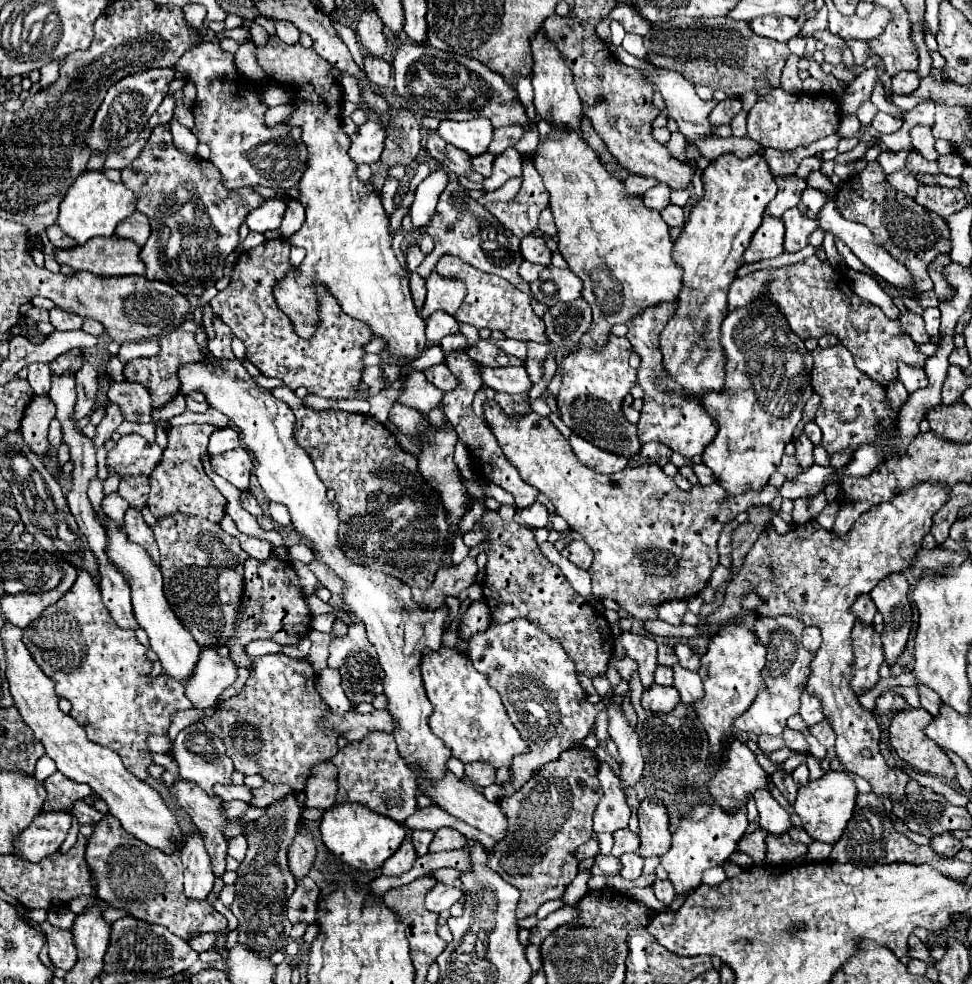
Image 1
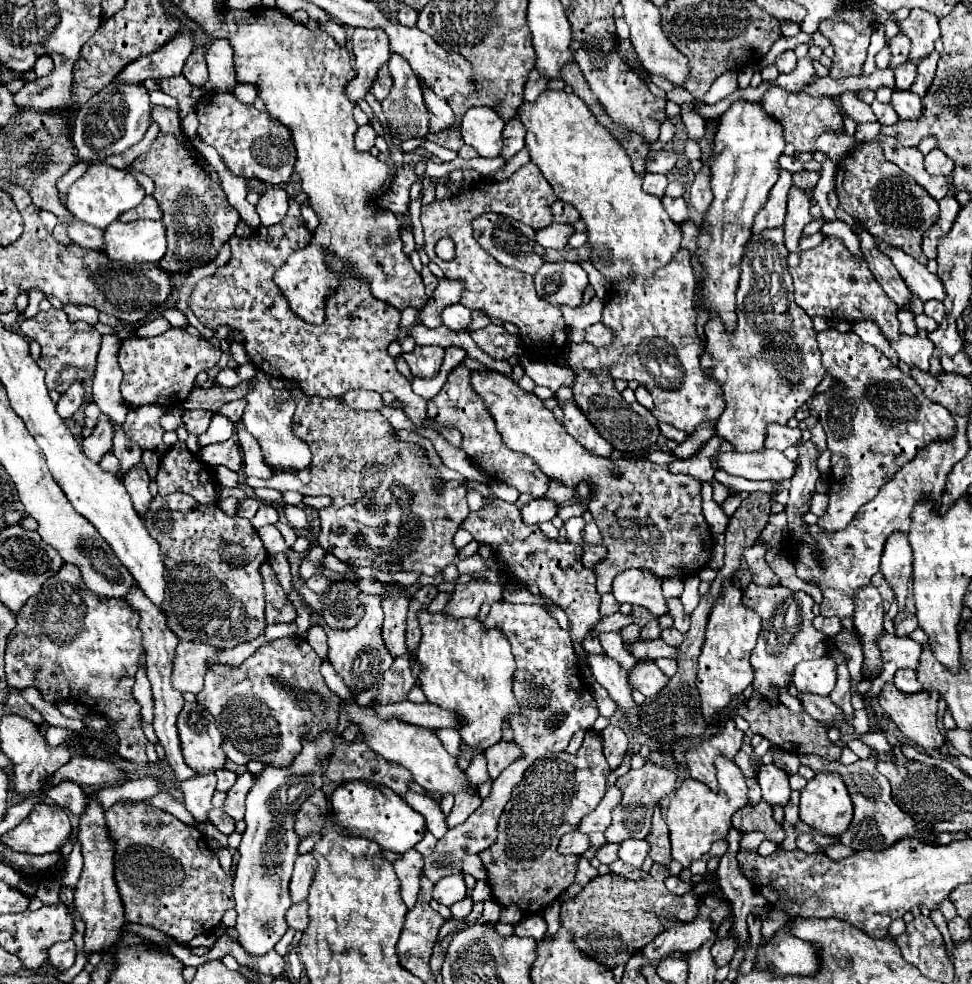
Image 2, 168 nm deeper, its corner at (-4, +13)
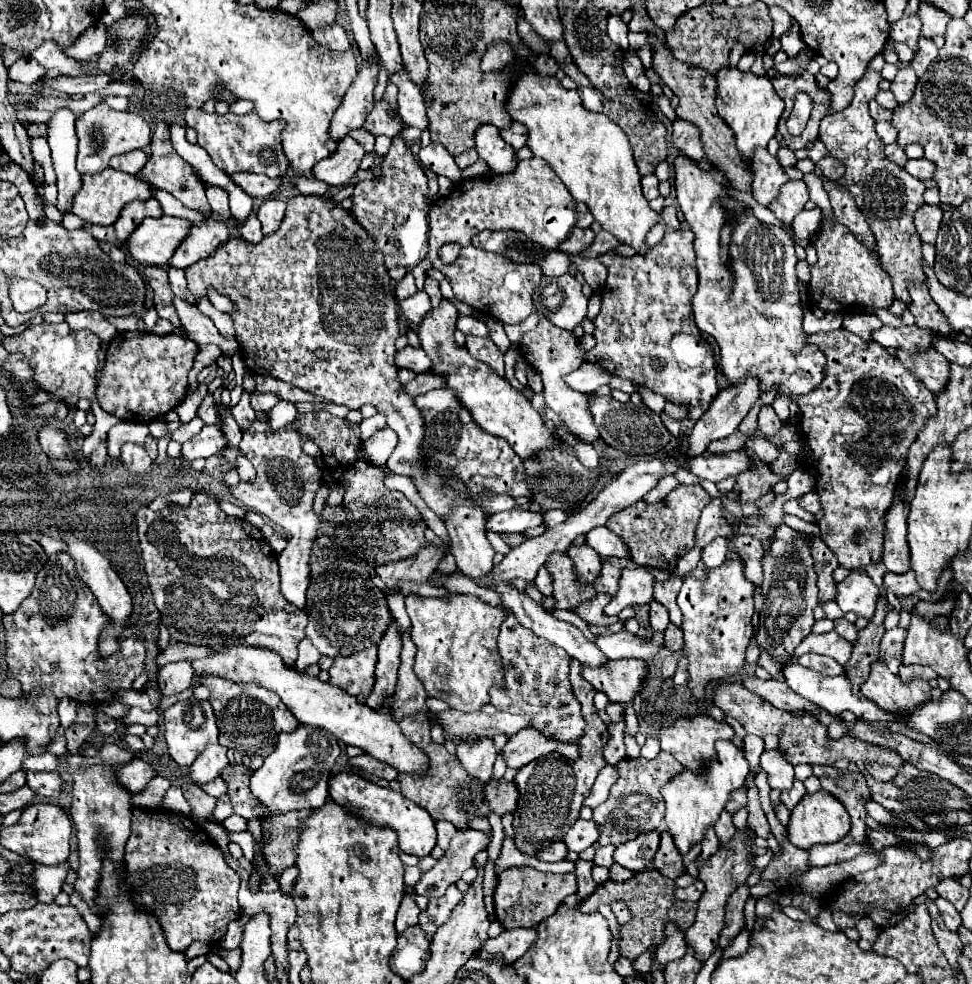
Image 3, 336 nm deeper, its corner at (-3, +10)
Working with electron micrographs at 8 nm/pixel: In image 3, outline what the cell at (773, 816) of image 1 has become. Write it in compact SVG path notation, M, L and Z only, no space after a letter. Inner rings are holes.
M771 749L761 755L761 769L769 775L771 789L789 789L793 785L793 765L785 759L781 749Z

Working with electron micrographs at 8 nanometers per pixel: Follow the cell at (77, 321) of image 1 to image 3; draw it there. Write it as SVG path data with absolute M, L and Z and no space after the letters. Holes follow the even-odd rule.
M83 311L83 313L69 313L65 317L65 323L73 329L73 331L79 331L79 329L89 329L93 331L101 341L111 341L117 333L117 329L97 311Z

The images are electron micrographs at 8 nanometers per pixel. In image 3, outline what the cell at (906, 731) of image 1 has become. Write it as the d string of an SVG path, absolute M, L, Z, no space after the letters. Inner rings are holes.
M879 659L871 665L869 679L861 683L861 695L875 701L887 711L907 713L931 699L931 687L927 681L921 679L903 683L901 677L893 675L887 669L885 661Z

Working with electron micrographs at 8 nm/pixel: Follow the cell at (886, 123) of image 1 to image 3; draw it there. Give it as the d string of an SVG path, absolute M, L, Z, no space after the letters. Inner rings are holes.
M875 99L869 101L869 115L875 121L891 121L891 111L885 111L885 107L881 107Z

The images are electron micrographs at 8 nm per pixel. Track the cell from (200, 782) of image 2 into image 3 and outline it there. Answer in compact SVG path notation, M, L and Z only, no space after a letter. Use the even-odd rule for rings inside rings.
M209 743L209 747L205 747L205 751L191 765L193 783L201 785L207 781L213 781L227 767L227 763L229 763L227 747L223 747L219 743Z

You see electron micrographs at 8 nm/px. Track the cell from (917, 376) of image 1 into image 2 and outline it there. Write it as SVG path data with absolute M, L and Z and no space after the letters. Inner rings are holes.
M902 336L898 342L890 342L890 344L898 352L900 360L906 362L910 368L918 368L922 372L928 370L930 358L934 352L934 344L930 344L928 338Z

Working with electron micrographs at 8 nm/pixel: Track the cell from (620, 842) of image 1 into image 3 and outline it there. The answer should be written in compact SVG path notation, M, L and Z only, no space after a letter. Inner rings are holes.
M661 751L651 761L647 761L643 757L639 757L639 759L625 757L615 767L619 771L619 777L611 787L609 799L593 809L593 821L599 827L599 841L597 843L617 847L621 843L635 839L637 835L641 835L645 831L663 827L665 801L663 801L659 789L665 781L679 775L683 771L683 767L681 767L681 763L677 763L677 759L673 755L669 755L665 751Z

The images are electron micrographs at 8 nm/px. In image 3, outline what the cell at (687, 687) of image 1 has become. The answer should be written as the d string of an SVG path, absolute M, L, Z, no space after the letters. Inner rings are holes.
M625 629L617 633L603 633L593 639L593 643L603 651L607 659L655 659L663 642L663 632L655 632L651 641L643 641Z

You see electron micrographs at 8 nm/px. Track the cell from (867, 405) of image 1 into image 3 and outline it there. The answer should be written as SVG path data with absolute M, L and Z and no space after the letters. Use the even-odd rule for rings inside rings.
M847 329L809 335L809 343L817 345L827 363L825 379L809 395L801 395L797 405L801 417L797 421L799 435L805 437L809 449L807 465L817 471L817 487L823 517L819 521L821 537L827 547L837 555L839 565L845 569L861 569L879 563L883 555L885 513L891 507L895 489L901 477L901 465L909 453L911 443L925 425L925 419L937 413L933 393L905 369L897 357L873 341L863 341Z

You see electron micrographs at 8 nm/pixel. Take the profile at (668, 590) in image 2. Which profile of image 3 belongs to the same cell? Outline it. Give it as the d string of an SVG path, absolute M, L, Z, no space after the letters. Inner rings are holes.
M727 559L721 567L705 569L707 579L699 581L683 577L677 603L683 611L683 655L689 659L689 689L697 699L703 699L703 689L709 681L735 675L745 663L745 649L749 645L753 627L751 615L755 583L743 573L743 561Z

